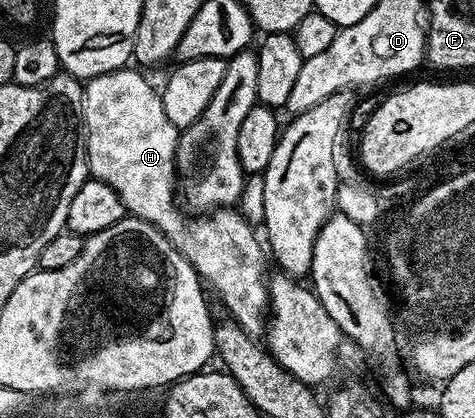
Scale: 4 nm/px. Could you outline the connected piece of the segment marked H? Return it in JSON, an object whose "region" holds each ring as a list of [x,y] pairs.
{"region":[[[126,66],[99,74],[84,85],[81,97],[85,115],[83,139],[90,177],[111,186],[128,215],[155,225],[179,249],[183,258],[187,258],[202,281],[221,295],[226,310],[233,315],[230,317],[242,330],[251,337],[260,337],[260,332],[262,335],[267,328],[269,308],[262,241],[260,244],[252,226],[239,213],[233,212],[237,210],[197,214],[189,224],[190,217],[179,207],[175,195],[179,184],[179,130],[171,118],[167,118],[167,110],[163,110],[160,91],[131,69]]]}

